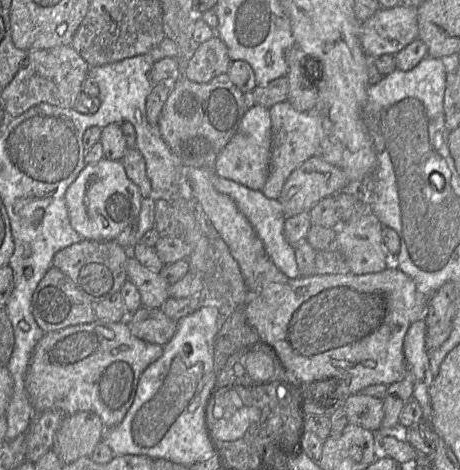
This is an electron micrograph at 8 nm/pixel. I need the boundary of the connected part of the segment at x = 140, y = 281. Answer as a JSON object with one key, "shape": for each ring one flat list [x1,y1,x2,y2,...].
{"shape":[[135,257,128,258,127,274,140,293,142,306,157,309,169,299,170,285,159,272,143,266]]}

